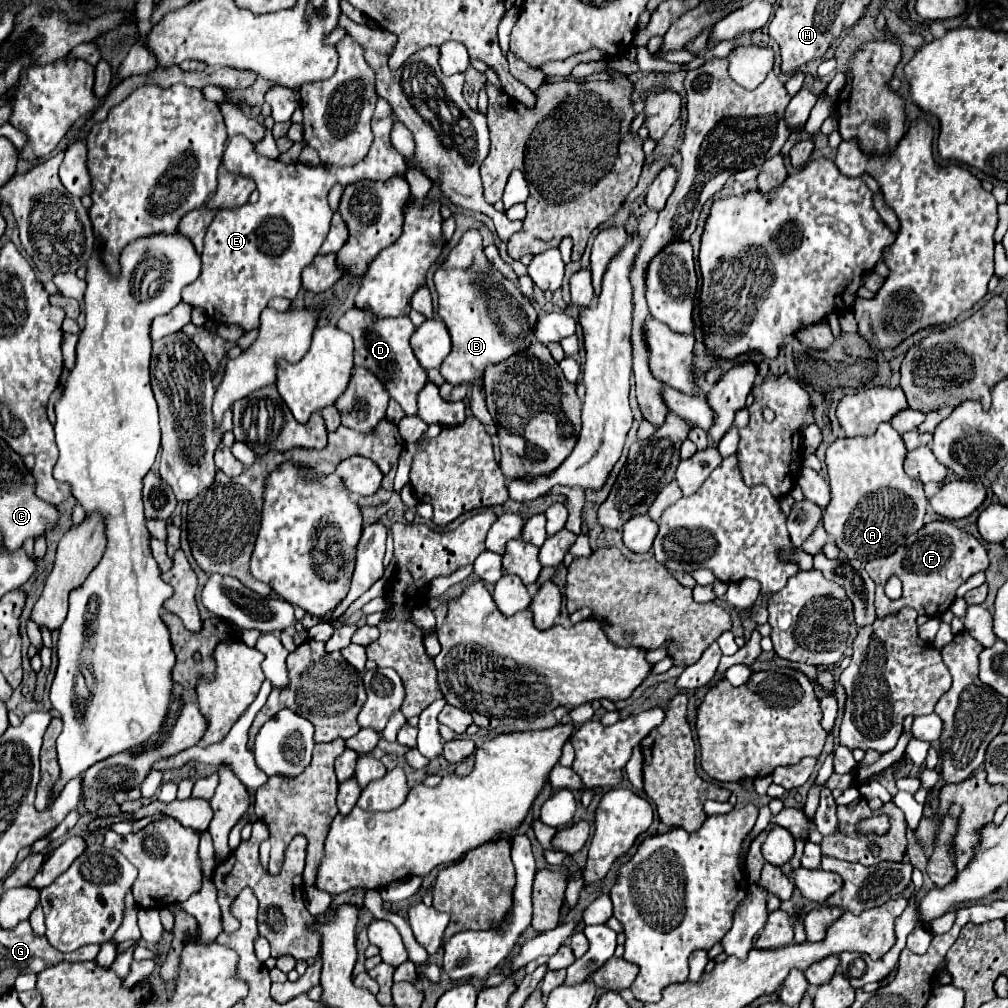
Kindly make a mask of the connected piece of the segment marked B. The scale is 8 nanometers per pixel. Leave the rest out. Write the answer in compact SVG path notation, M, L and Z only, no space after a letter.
M469 230L435 272L439 296L437 316L447 324L453 342L451 354L441 364L441 374L453 386L469 384L481 390L485 368L509 360L535 342L537 324L535 306L521 294L515 282L507 280L489 264L483 250L481 234Z

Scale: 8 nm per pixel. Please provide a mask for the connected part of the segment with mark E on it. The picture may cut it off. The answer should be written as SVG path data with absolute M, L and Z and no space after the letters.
M383 98L377 100L371 128L373 128L373 136L375 136L371 150L369 150L367 158L361 160L361 164L351 166L351 168L339 168L333 164L331 166L325 166L325 164L307 166L301 162L285 164L281 160L267 160L263 156L255 154L253 144L245 136L241 136L241 134L231 136L227 142L225 154L223 154L223 166L237 176L251 178L257 184L259 200L257 200L257 204L245 204L245 206L237 208L237 212L219 212L213 218L211 226L207 228L207 234L205 234L205 248L201 254L201 260L203 260L201 274L195 282L191 282L183 288L183 302L201 308L205 312L207 320L211 320L213 324L237 324L239 328L249 332L249 330L259 328L259 314L263 308L267 308L271 298L275 298L275 296L295 298L301 288L301 272L317 256L317 252L329 232L329 226L331 226L333 212L327 202L327 194L329 194L331 186L335 182L351 184L351 182L359 182L359 180L385 182L395 176L405 178L405 174L407 174L407 162L393 148L391 138L389 138L389 132L393 128L391 108Z

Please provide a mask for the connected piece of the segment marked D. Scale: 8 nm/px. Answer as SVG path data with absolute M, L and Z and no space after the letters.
M353 308L349 310L337 324L341 330L349 332L355 340L355 366L361 366L369 372L373 372L389 392L393 400L401 404L405 414L415 416L417 414L417 394L421 388L429 382L427 372L417 362L413 350L411 350L411 336L415 332L415 326L407 316L403 318L377 318L371 312Z

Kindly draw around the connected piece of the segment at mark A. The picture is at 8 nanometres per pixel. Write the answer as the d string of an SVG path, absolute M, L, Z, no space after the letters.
M889 422L867 438L837 438L827 448L831 502L825 508L823 526L847 558L869 562L889 556L923 526L927 506L923 482L905 474L905 456L905 442Z

